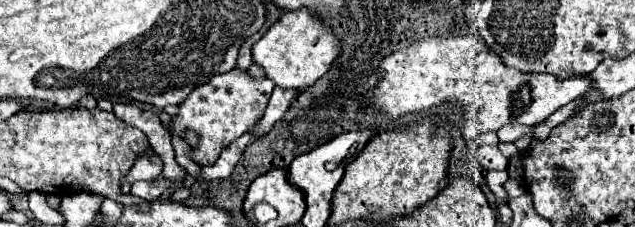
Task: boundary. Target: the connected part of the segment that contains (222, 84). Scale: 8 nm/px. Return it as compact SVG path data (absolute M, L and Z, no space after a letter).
M240 69L216 75L186 97L180 105L180 113L172 117L170 133L184 137L184 129L196 131L200 135L200 145L192 149L192 159L198 165L208 165L232 139L244 135L262 117L272 89L274 83L270 79L252 79Z

